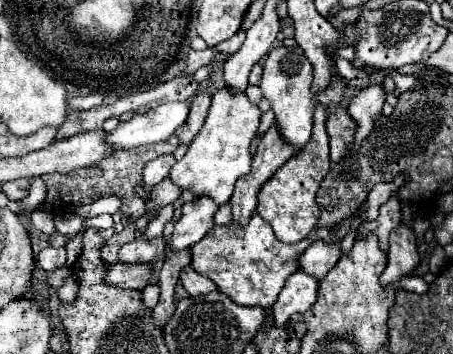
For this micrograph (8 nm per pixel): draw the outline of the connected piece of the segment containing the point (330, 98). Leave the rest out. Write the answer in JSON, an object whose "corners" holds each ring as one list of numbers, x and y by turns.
{"corners":[[276,47,266,55,264,75,258,87,262,89,262,97,270,103,270,109,276,115,276,127,280,131,280,137,296,151,302,151,312,135,314,103,316,101,322,101,324,105,338,103,344,97,344,87,346,87,344,81,336,77,334,89,328,89,326,93,322,93,322,97,314,97,310,93,310,85,312,85,312,65,306,61,300,47]]}

